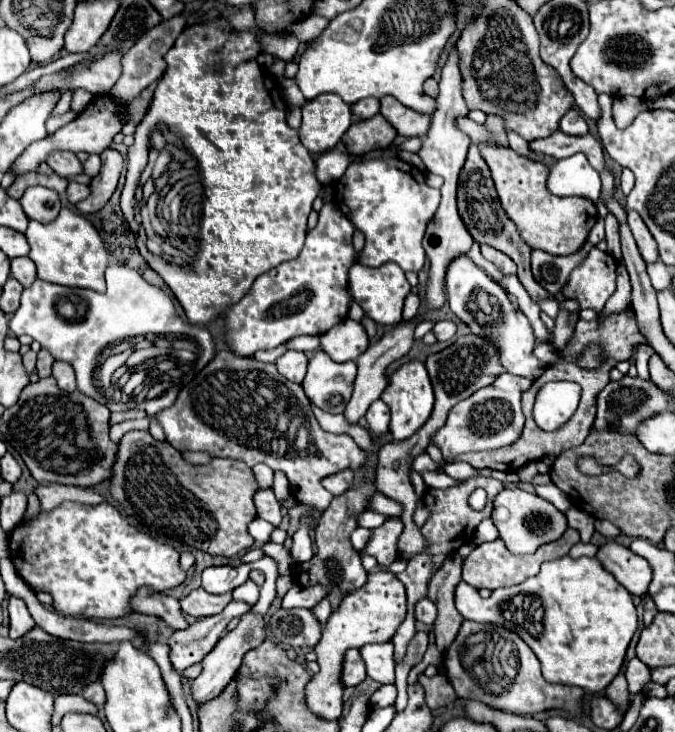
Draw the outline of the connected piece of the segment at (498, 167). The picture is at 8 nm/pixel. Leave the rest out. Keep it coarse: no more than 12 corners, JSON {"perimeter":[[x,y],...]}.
{"perimeter":[[484,146],[506,216],[532,250],[566,256],[598,218],[546,186],[550,170]]}

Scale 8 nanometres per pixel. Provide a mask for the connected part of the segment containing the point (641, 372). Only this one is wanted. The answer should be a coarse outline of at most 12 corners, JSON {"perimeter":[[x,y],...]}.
{"perimeter":[[648,344],[636,346],[636,368],[640,378],[648,376],[648,358],[654,350]]}

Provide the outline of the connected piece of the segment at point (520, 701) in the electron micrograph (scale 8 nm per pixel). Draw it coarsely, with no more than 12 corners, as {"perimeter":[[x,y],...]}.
{"perimeter":[[464,620],[444,652],[456,696],[582,716],[514,632]]}

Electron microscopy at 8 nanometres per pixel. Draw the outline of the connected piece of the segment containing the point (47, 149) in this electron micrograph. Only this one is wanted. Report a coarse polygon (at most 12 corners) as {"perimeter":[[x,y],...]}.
{"perimeter":[[98,96],[70,124],[32,142],[10,166],[36,170],[52,152],[98,154],[128,118]]}

